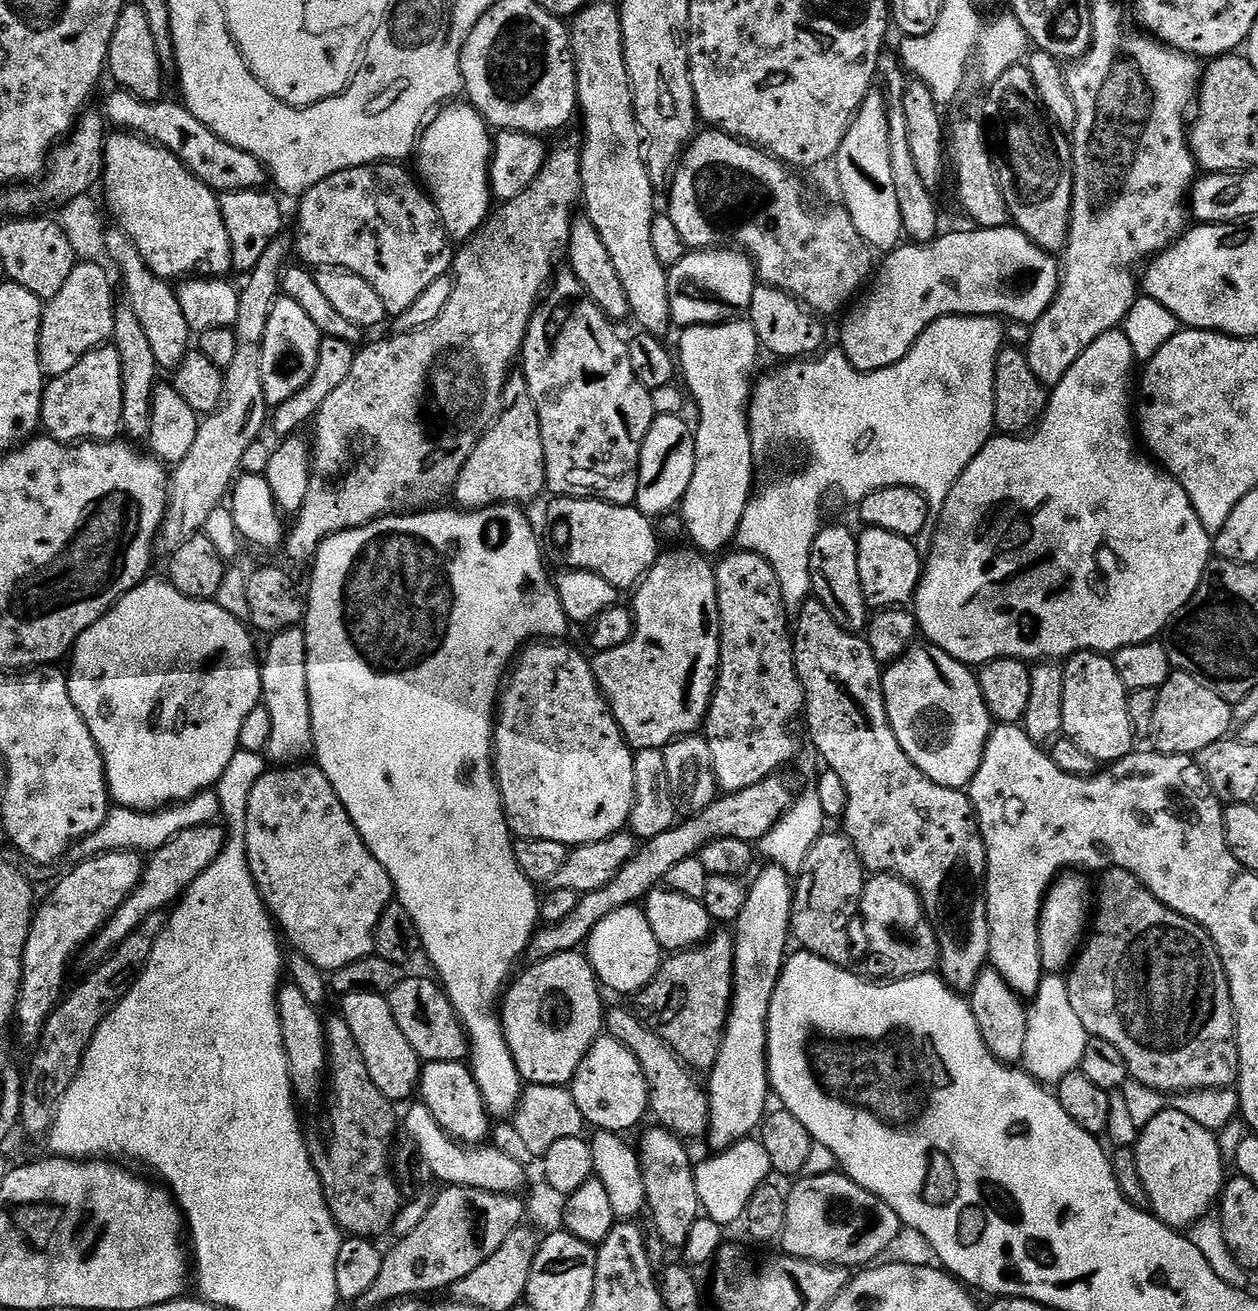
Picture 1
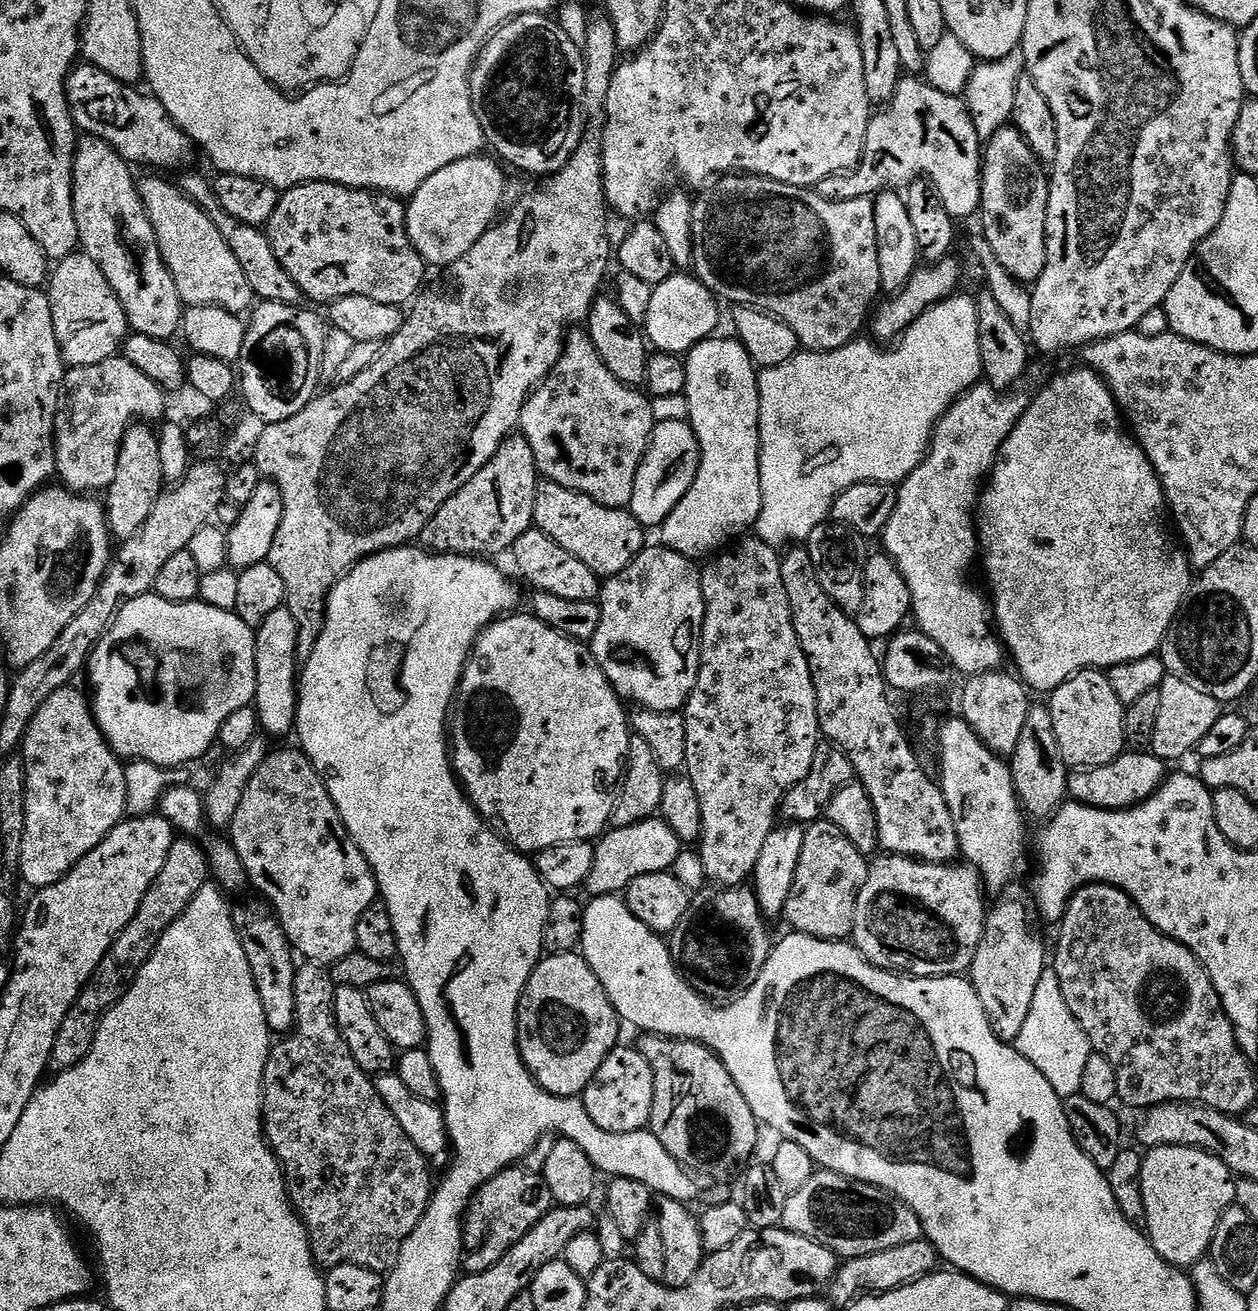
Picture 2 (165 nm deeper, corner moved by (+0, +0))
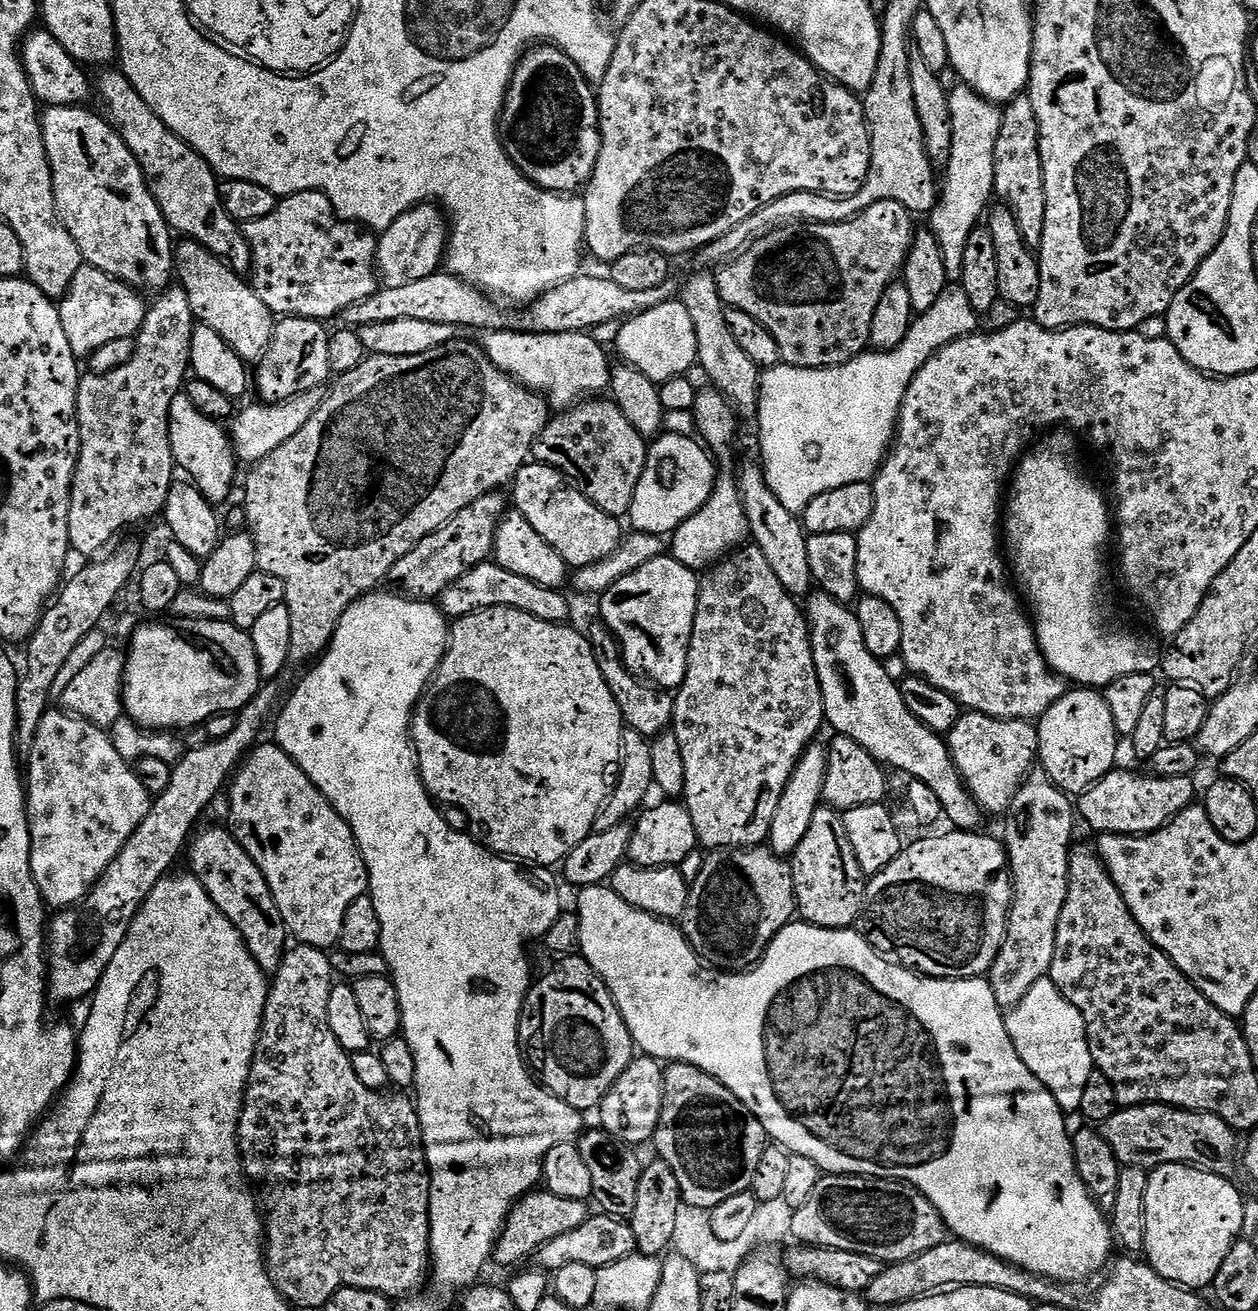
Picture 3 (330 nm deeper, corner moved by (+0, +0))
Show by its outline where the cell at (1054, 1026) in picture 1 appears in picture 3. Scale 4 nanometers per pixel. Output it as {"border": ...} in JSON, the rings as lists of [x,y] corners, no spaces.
{"border":[[[1051,975],[1038,978],[1034,986],[1030,986],[1030,991],[1026,993],[1026,998],[1018,1002],[1018,1006],[1007,1009],[1004,1021],[1006,1030],[1010,1034],[1010,1042],[1014,1042],[1014,1050],[1018,1050],[1018,1058],[1026,1062],[1026,1067],[1030,1069],[1030,1074],[1054,1094],[1058,1106],[1066,1114],[1079,1113],[1082,1106],[1082,1093],[1086,1090],[1086,1081],[1094,1071],[1090,1046],[1088,1045],[1088,1027],[1078,1010],[1078,1006],[1071,1004],[1068,999],[1054,986]]]}

